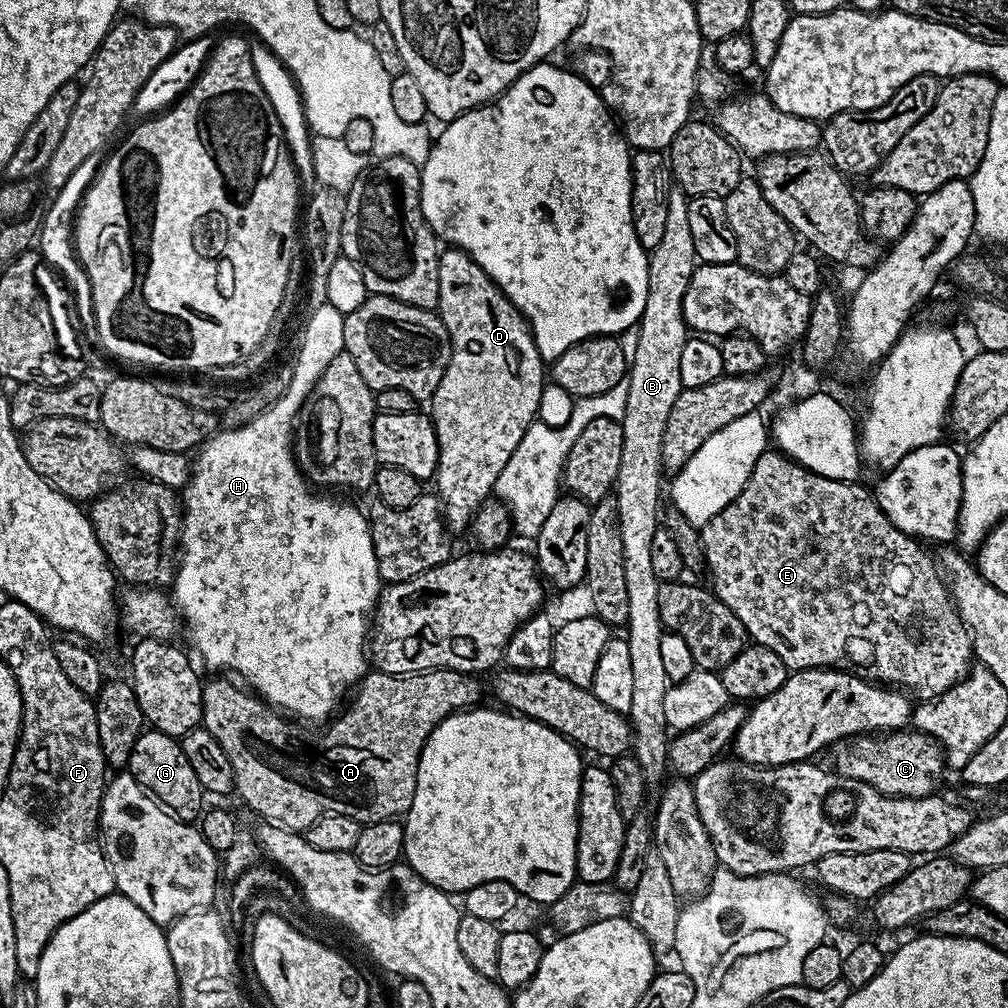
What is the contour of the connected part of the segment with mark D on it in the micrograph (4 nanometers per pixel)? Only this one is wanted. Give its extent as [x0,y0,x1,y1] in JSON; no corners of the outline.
[430,246,546,533]

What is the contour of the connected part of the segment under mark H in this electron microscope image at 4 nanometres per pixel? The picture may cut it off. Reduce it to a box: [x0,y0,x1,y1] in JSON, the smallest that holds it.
[170,303,382,721]

